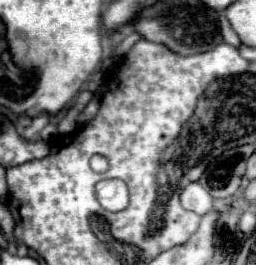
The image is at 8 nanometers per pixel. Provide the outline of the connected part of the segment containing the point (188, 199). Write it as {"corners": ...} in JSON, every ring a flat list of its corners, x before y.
{"corners":[[191,182,183,192,181,192,181,204,187,210,197,212,199,216,207,214,213,208,215,198,199,184,199,182]]}

